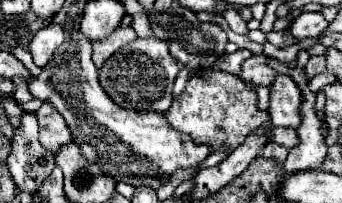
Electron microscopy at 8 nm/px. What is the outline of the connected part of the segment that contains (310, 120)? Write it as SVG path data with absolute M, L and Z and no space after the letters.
M294 69L290 71L292 79L298 83L298 87L304 93L304 103L302 103L302 125L298 129L300 135L300 145L296 145L284 163L284 169L288 173L294 171L302 171L302 169L318 169L326 157L326 143L322 139L322 127L324 123L316 117L314 113L314 101L316 101L316 93L312 93L306 83L308 79L304 77L302 69Z

